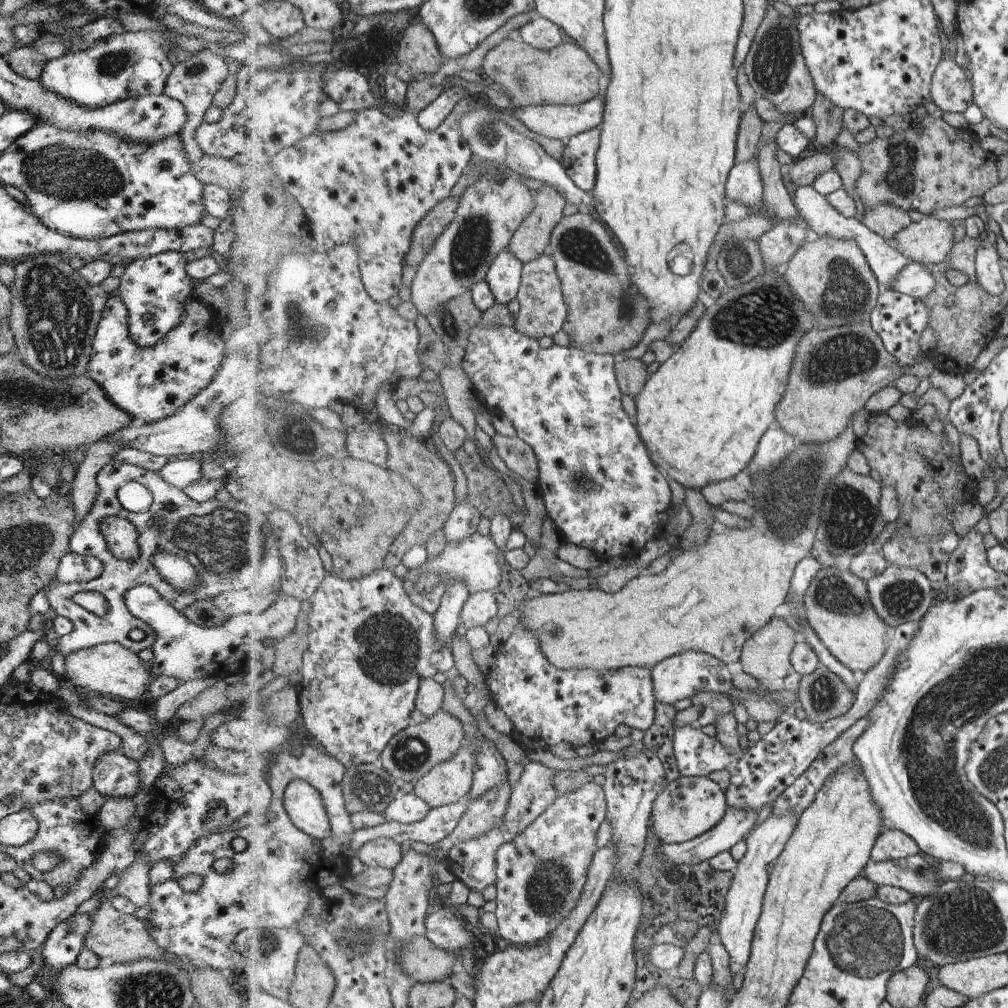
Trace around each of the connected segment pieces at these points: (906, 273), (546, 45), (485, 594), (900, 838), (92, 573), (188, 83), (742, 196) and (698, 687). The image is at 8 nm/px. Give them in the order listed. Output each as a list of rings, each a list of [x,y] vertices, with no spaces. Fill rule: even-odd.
[[[910,261],[889,288],[920,299],[932,297],[933,290],[939,286],[936,277],[937,273],[929,266]]]
[[[540,16],[519,29],[520,39],[541,51],[550,51],[569,42],[568,34],[556,23]]]
[[[479,591],[473,593],[463,605],[460,621],[466,629],[476,629],[477,626],[487,626],[491,618],[497,616],[497,598],[494,591]]]
[[[885,829],[872,850],[872,859],[892,861],[919,854],[920,846],[906,832],[899,829]]]
[[[68,551],[61,556],[54,578],[60,583],[86,583],[98,578],[102,571],[103,564],[95,556]]]
[[[201,49],[193,52],[187,60],[176,64],[165,79],[162,93],[169,98],[178,100],[186,112],[185,124],[179,130],[179,135],[188,164],[198,161],[204,156],[194,140],[195,129],[202,123],[204,110],[207,110],[209,105],[214,104],[218,97],[227,91],[233,67],[231,55],[220,57],[209,49]]]
[[[754,159],[733,167],[726,186],[727,204],[737,203],[753,211],[763,205],[764,179],[759,159]]]
[[[696,650],[666,658],[652,668],[657,700],[673,705],[685,698],[699,699],[717,666],[725,670],[720,658]]]

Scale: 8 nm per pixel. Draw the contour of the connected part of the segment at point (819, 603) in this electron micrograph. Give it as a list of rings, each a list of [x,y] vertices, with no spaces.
[[[830,566],[821,569],[811,581],[806,595],[804,596],[804,606],[806,617],[810,626],[815,630],[818,638],[824,646],[851,671],[861,670],[863,673],[869,672],[877,666],[878,662],[885,656],[887,642],[885,634],[889,630],[889,625],[885,619],[877,612],[871,602],[868,584],[849,569],[841,570],[838,567]]]

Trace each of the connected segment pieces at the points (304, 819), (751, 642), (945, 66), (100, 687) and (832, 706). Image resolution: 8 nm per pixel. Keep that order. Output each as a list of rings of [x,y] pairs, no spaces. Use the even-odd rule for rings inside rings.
[[[294,780],[288,786],[284,794],[284,806],[292,821],[309,836],[321,840],[331,834],[331,822],[323,796],[306,780]]]
[[[773,617],[769,624],[759,628],[756,635],[745,642],[739,664],[744,673],[751,675],[759,682],[766,679],[769,682],[778,678],[784,678],[793,671],[790,659],[796,643],[800,641],[796,630],[781,617]]]
[[[945,57],[932,78],[932,100],[945,112],[962,112],[974,103],[974,86],[969,71],[955,59]]]
[[[119,643],[96,644],[70,652],[64,656],[64,670],[64,678],[69,679],[74,686],[99,692],[105,697],[115,696],[121,700],[134,700],[135,703],[147,698],[148,682],[152,678],[147,664],[141,662],[134,652]]]
[[[822,663],[815,672],[801,676],[797,694],[808,720],[814,723],[824,723],[847,714],[857,696]]]

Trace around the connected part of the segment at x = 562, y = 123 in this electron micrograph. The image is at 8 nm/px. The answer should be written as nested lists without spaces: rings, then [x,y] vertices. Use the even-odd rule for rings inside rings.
[[[597,96],[597,97],[596,97],[596,98],[595,98],[595,99],[593,99],[593,100],[590,100],[590,101],[589,101],[589,102],[588,102],[588,103],[583,103],[583,104],[582,104],[582,105],[552,105],[552,104],[538,104],[538,105],[529,105],[529,106],[524,106],[524,107],[519,107],[519,108],[510,108],[510,111],[511,111],[511,112],[512,112],[512,114],[513,114],[513,115],[514,115],[514,116],[515,116],[515,117],[516,117],[516,118],[517,118],[517,119],[518,119],[518,120],[520,120],[520,121],[521,121],[521,122],[522,122],[522,123],[523,123],[523,124],[524,124],[524,125],[525,125],[525,126],[526,126],[526,127],[527,127],[527,128],[529,128],[529,129],[530,129],[530,130],[532,130],[532,131],[534,131],[534,132],[536,132],[536,133],[537,133],[537,134],[541,134],[541,135],[543,135],[543,136],[548,136],[548,137],[549,137],[549,138],[552,138],[552,139],[557,139],[557,140],[559,140],[559,139],[561,139],[561,140],[564,140],[564,141],[565,141],[565,142],[567,142],[567,141],[568,141],[568,140],[569,140],[569,139],[570,139],[570,138],[571,138],[571,137],[572,137],[572,136],[575,136],[575,135],[578,135],[578,134],[579,134],[579,133],[582,133],[582,132],[583,132],[583,131],[586,131],[586,130],[587,130],[587,129],[590,129],[590,128],[593,128],[593,127],[599,127],[599,126],[601,126],[601,124],[603,124],[603,120],[604,120],[604,112],[605,112],[605,104],[606,104],[606,98],[605,98],[605,103],[604,103],[604,110],[603,110],[603,102],[601,102],[601,98],[599,98],[599,96]]]

